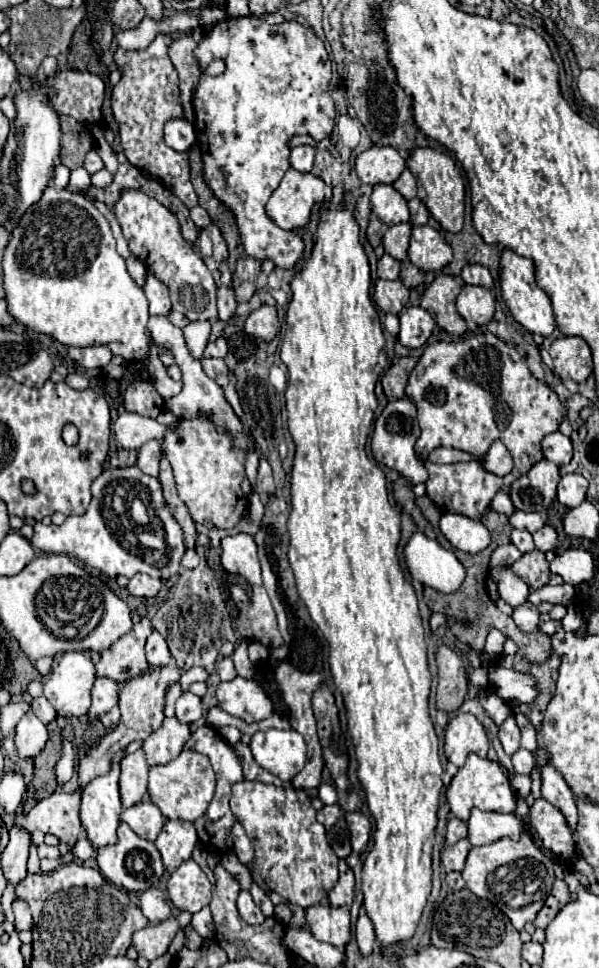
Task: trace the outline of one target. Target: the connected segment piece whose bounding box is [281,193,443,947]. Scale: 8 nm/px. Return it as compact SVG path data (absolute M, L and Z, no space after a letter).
M345 193L345 205L341 211L321 211L321 225L317 231L315 247L309 255L309 259L303 263L297 277L291 281L293 299L289 303L287 311L287 333L281 345L281 359L289 369L289 387L285 391L287 399L287 415L289 415L289 433L295 443L295 461L291 471L291 515L287 521L291 543L289 543L289 561L295 571L297 579L297 591L299 597L305 601L311 619L317 623L317 627L323 631L327 643L329 643L329 665L331 675L335 681L335 687L341 691L345 709L347 709L347 731L355 745L357 755L357 777L367 797L367 807L375 819L375 833L373 833L373 849L369 851L365 863L363 863L363 877L361 877L361 891L363 891L363 907L373 921L375 927L375 941L379 947L389 947L399 941L409 941L419 925L423 907L427 903L427 897L431 893L431 847L435 843L435 825L437 825L437 803L439 793L443 787L441 781L441 763L437 753L437 735L429 717L429 687L431 687L431 673L427 669L427 643L425 643L425 631L421 625L421 615L417 607L417 597L411 587L411 583L401 573L401 565L397 559L397 543L401 537L401 515L393 509L387 495L385 475L377 467L375 461L367 459L365 443L367 435L375 417L377 409L377 397L375 397L375 383L381 375L381 371L387 367L387 355L385 355L385 335L381 329L381 321L377 315L377 309L371 301L371 275L369 275L369 261L367 255L359 243L359 225L353 215L355 197L351 193Z

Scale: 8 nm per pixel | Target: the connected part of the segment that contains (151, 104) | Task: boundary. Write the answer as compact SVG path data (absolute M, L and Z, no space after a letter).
M159 33L155 41L141 51L115 51L115 63L121 69L121 79L113 89L111 107L119 123L119 137L129 161L157 179L161 179L171 193L175 193L185 205L197 205L197 193L189 181L189 153L173 151L163 141L163 127L171 119L183 117L179 99L179 77L167 55L171 35Z

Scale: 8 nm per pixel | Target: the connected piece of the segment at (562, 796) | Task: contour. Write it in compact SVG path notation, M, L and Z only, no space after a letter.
M549 763L543 767L541 773L541 793L543 799L547 799L551 805L555 805L571 831L575 831L577 827L577 805L575 805L575 797L567 785L567 781L563 779L563 775Z

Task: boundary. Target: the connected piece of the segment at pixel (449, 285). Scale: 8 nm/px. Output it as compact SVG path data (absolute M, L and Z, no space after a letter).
M439 275L421 297L421 307L433 315L435 323L441 329L445 329L449 335L455 335L455 337L467 331L463 317L455 309L455 299L459 291L461 291L461 285L455 281L455 277Z

